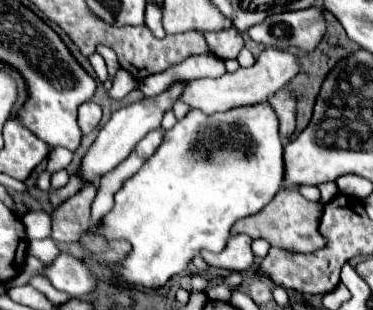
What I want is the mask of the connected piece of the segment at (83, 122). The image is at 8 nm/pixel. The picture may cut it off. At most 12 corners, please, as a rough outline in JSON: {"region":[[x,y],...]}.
{"region":[[93,101],[79,107],[79,127],[89,135],[101,121],[101,107]]}

